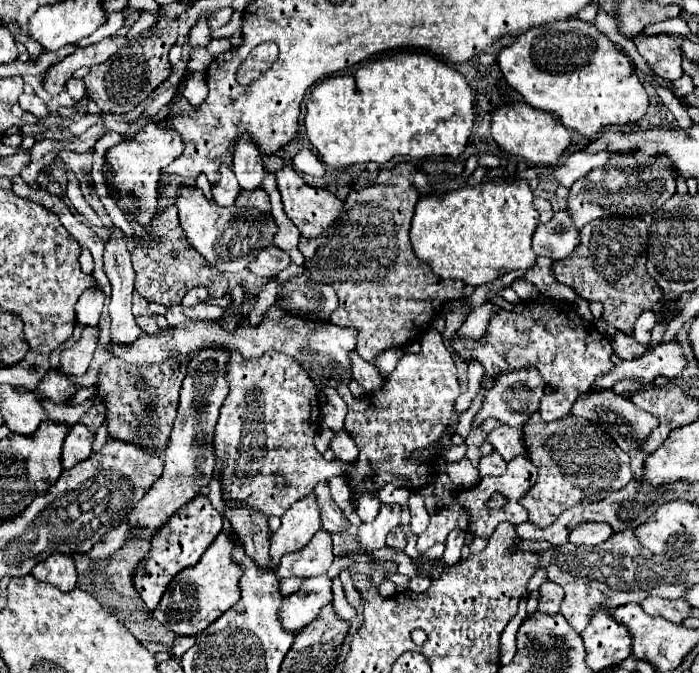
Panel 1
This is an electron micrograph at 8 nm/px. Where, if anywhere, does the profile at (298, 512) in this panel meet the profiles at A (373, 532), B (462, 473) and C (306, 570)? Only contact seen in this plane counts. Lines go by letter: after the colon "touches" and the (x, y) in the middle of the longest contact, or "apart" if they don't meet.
A: apart
B: apart
C: touches (296, 550)

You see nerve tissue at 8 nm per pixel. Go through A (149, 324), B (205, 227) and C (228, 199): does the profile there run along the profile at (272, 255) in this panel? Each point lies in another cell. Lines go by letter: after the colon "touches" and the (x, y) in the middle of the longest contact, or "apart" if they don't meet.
A: apart
B: touches (258, 252)
C: apart

